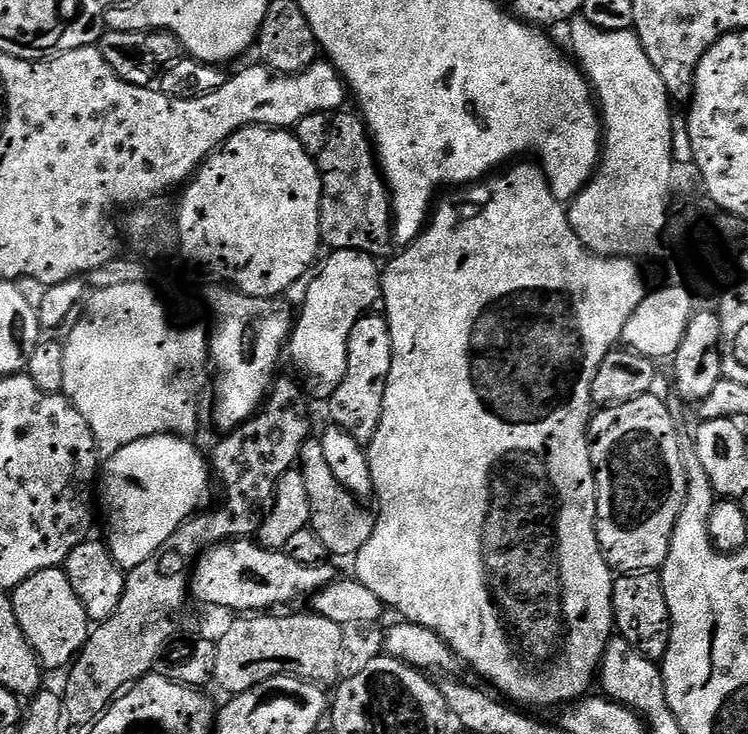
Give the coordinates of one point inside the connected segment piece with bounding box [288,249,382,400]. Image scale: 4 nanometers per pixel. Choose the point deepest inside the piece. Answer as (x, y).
(349, 282)

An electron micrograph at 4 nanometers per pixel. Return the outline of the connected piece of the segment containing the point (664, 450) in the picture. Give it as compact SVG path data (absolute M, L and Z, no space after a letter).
M656 394L601 407L588 425L592 473L596 479L596 537L604 551L604 561L613 573L656 572L666 562L686 494L681 433L676 432L676 428L678 421L670 414L667 403L660 401Z

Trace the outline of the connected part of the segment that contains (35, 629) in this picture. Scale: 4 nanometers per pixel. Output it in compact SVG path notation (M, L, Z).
M63 567L42 570L26 582L11 589L14 618L18 618L18 626L22 634L26 634L26 642L34 650L45 669L67 669L84 649L90 631L90 621L82 602L78 602L78 594L74 594L74 586L70 586L70 578Z

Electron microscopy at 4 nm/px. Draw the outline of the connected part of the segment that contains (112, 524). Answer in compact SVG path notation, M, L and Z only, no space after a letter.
M151 436L138 442L130 442L130 446L122 446L122 450L111 453L103 461L104 520L108 523L106 543L121 568L127 570L142 566L142 562L154 555L162 546L162 542L166 542L166 538L174 534L174 530L178 530L207 505L204 503L212 492L214 476L205 453L203 456L192 442L182 436Z

